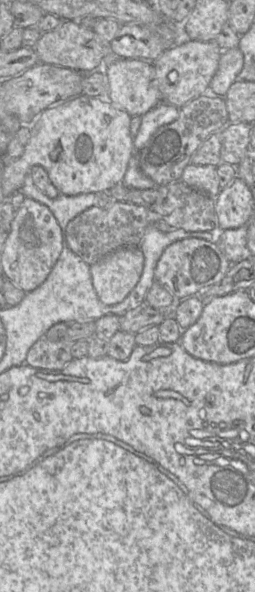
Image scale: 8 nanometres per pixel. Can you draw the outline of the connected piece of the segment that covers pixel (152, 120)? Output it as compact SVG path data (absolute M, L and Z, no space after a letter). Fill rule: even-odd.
M161 102L142 115L140 128L133 141L135 152L142 149L160 127L175 121L179 111L180 108Z

